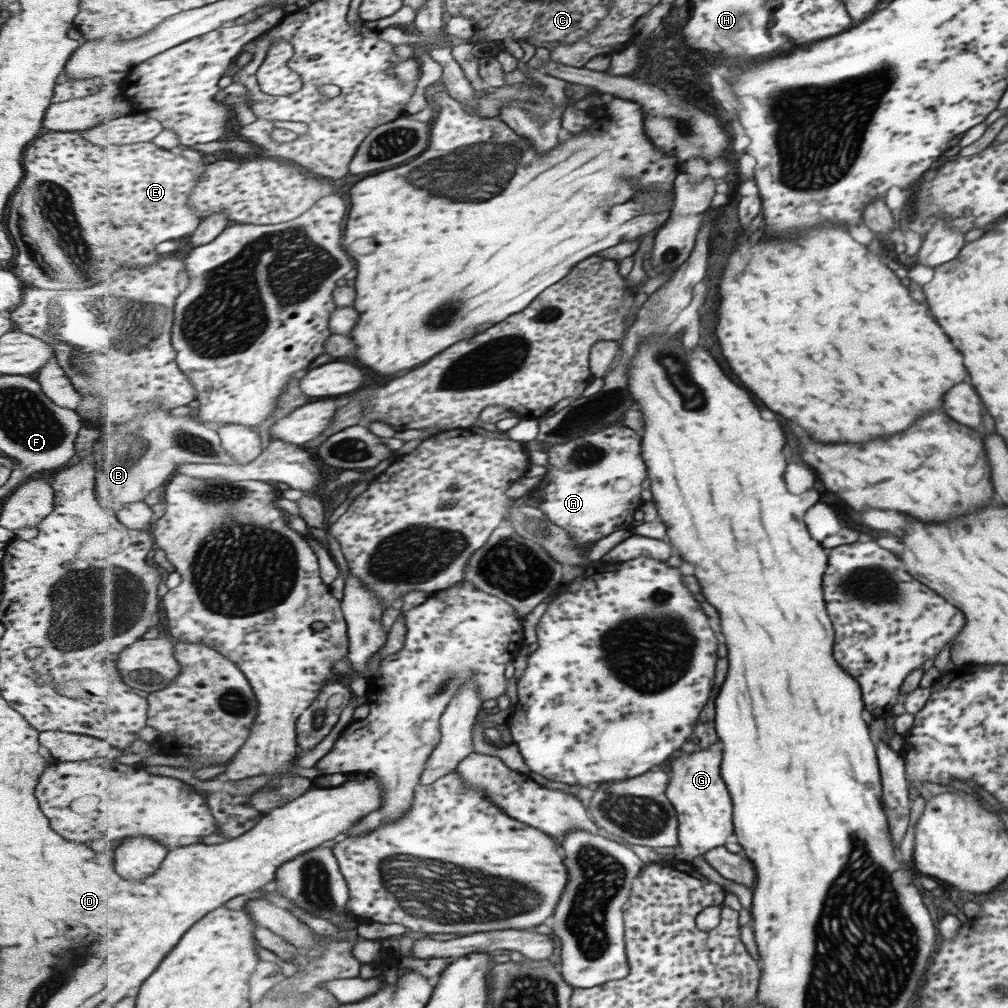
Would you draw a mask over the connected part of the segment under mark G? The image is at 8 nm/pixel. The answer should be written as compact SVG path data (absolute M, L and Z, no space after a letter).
M721 741L709 748L677 758L670 772L672 779L667 787L667 796L678 812L680 822L680 848L677 864L687 864L693 858L710 852L719 846L725 847L730 836L736 834L734 827L734 800L722 777L724 746Z

